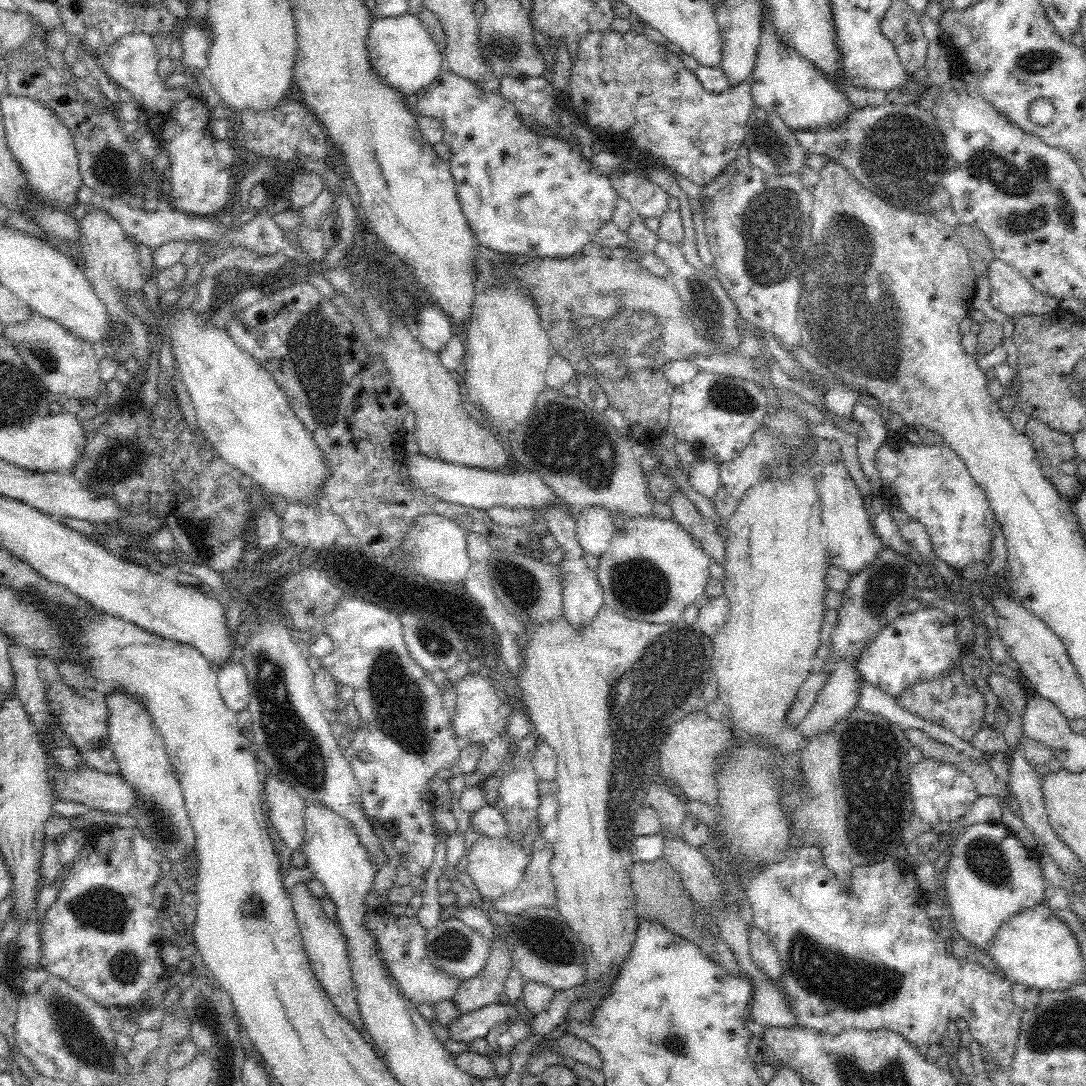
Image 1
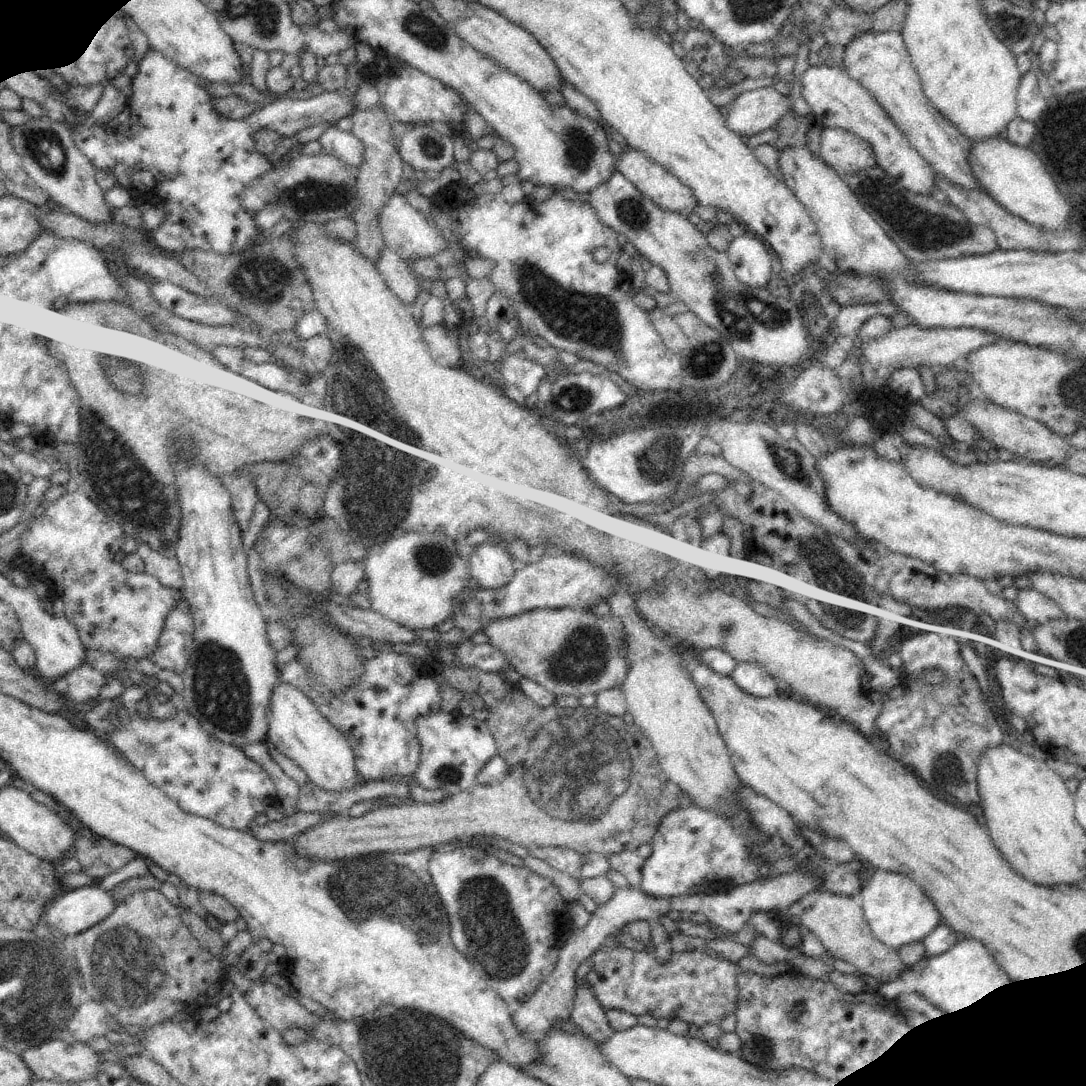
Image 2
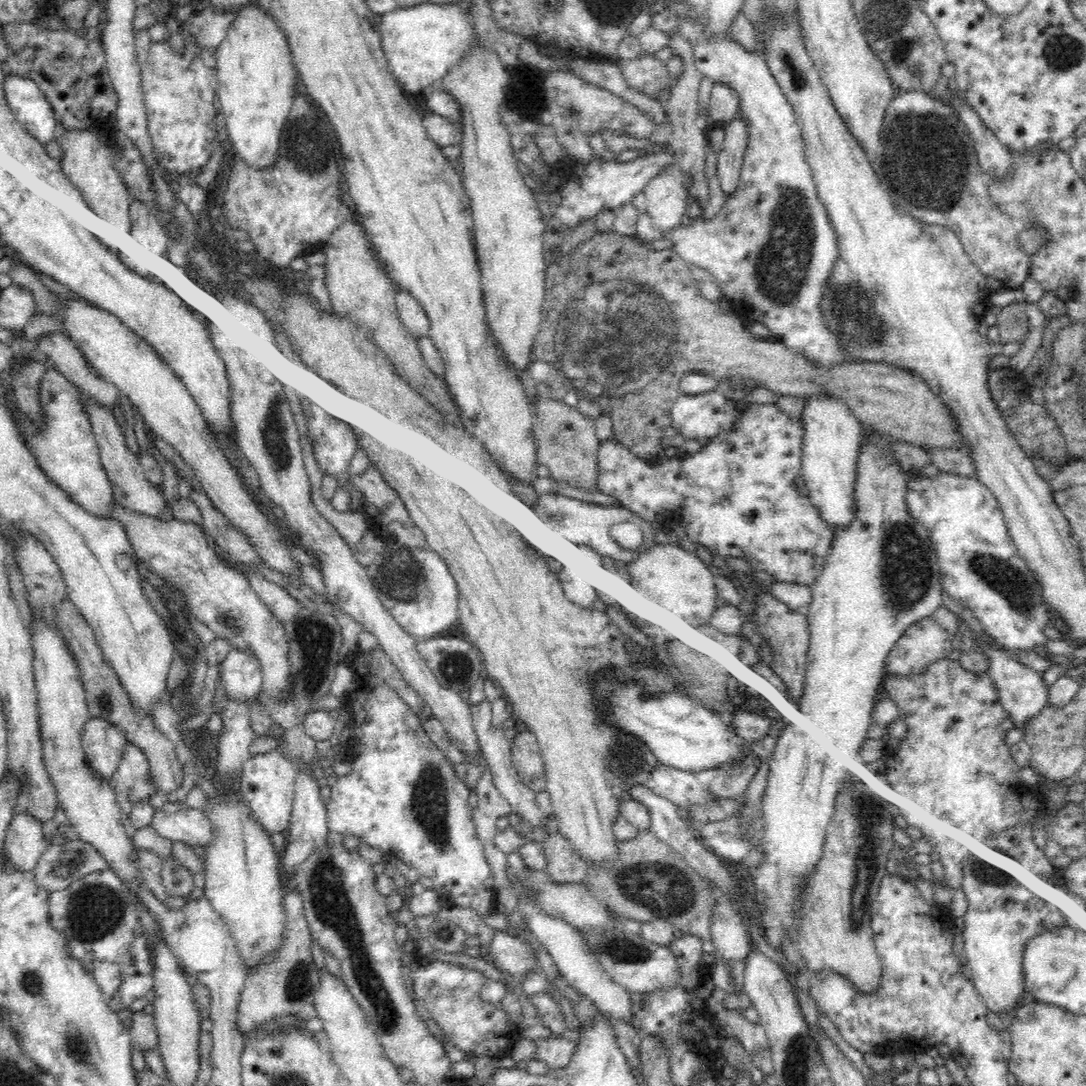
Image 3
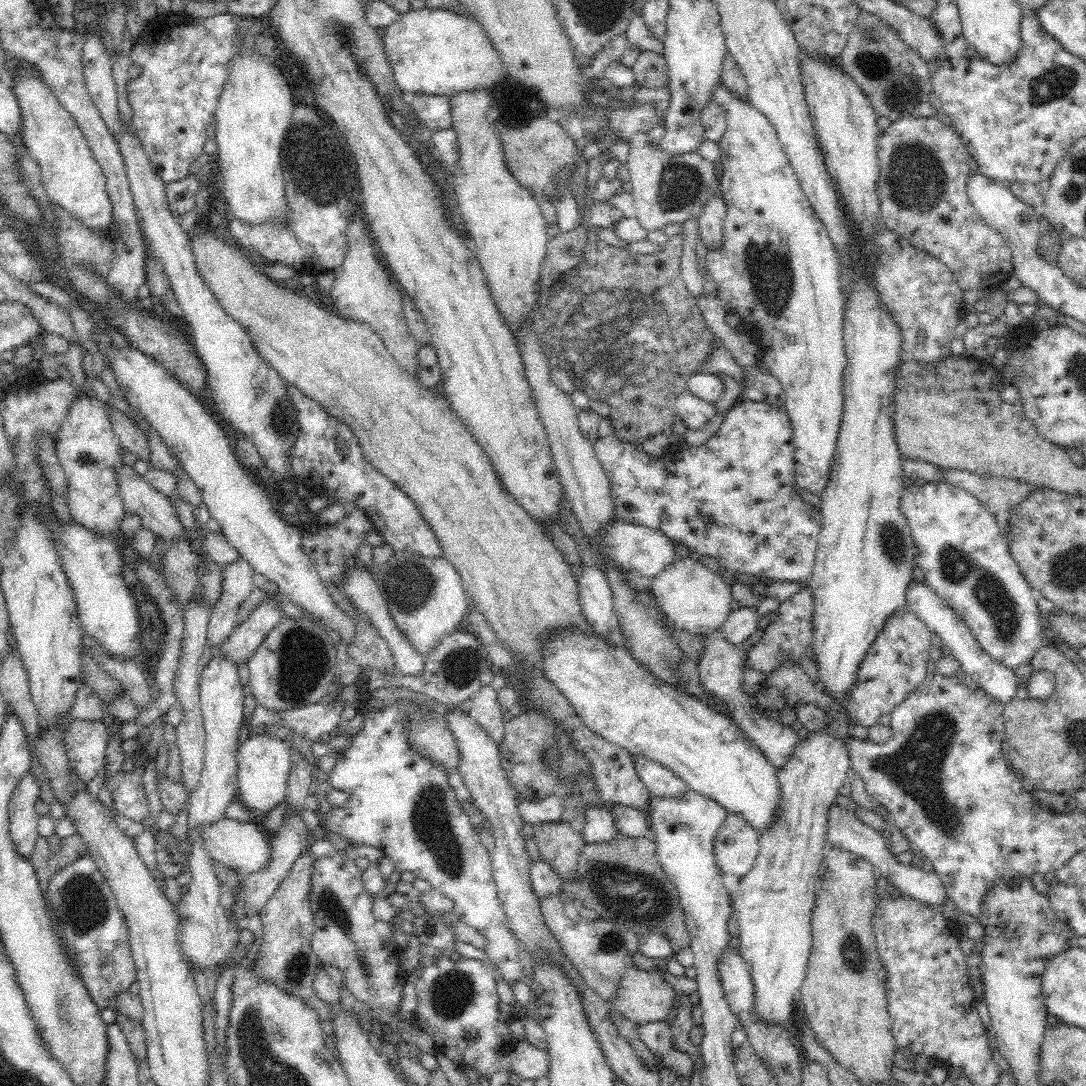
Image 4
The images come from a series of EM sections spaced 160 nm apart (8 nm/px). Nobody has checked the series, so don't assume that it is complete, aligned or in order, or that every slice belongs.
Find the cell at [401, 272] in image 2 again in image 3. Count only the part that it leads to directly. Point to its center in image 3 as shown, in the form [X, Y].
[495, 748]

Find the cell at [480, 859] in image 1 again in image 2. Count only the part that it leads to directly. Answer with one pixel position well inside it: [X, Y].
[408, 232]

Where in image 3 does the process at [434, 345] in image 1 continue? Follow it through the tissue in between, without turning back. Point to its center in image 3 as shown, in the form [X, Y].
[412, 316]

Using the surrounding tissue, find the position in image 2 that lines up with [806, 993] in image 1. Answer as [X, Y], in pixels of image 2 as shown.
[95, 272]

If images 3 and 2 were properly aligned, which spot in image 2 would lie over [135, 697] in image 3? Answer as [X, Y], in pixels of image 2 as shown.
[836, 202]

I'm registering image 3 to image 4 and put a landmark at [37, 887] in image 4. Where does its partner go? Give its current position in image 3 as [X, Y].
[45, 892]

